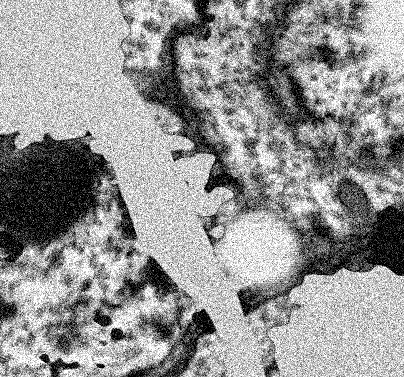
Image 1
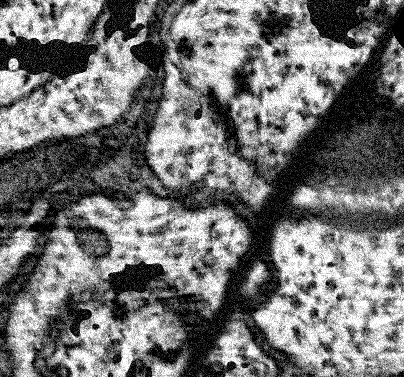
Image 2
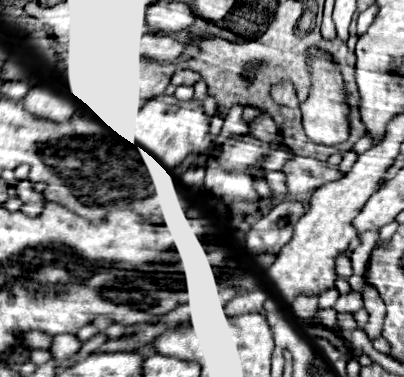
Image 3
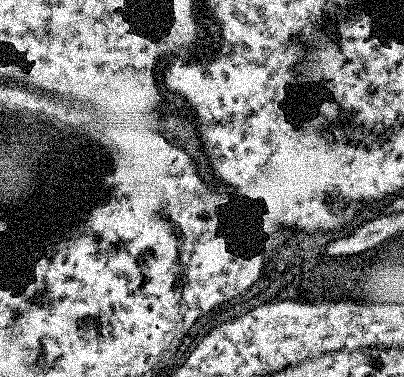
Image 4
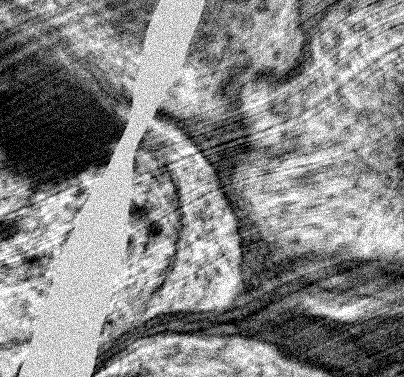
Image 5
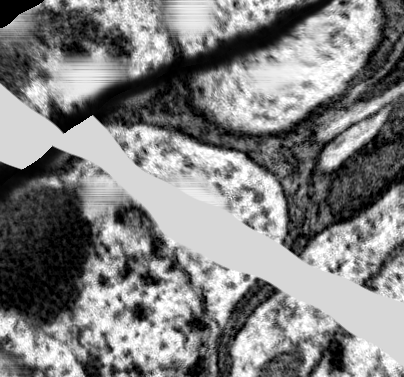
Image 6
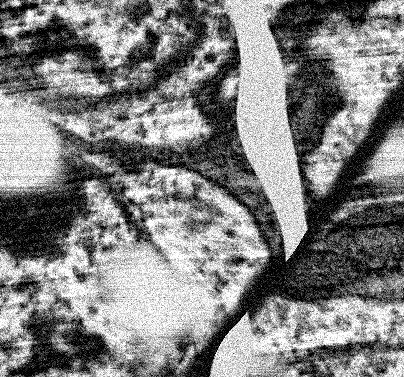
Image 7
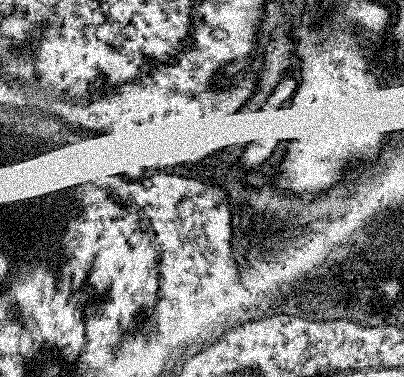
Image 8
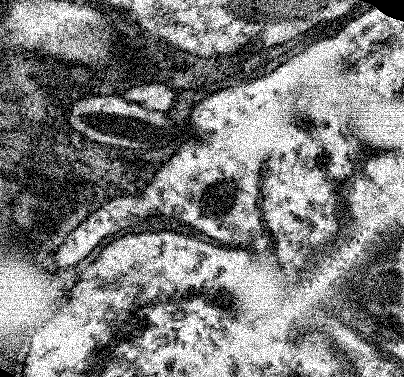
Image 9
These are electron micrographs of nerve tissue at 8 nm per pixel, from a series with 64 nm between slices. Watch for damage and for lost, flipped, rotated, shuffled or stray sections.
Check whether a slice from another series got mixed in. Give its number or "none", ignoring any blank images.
3

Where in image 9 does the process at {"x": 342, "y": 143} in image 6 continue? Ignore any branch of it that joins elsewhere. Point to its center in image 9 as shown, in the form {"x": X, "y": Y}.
{"x": 157, "y": 98}

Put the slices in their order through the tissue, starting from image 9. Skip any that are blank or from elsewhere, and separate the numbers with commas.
9, 8, 7, 6, 5, 4, 2, 1

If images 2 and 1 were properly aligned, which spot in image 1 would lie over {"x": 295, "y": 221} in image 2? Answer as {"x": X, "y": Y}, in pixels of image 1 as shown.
{"x": 138, "y": 82}

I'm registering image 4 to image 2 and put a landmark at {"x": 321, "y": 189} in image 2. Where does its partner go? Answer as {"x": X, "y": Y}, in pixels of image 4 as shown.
{"x": 74, "y": 115}

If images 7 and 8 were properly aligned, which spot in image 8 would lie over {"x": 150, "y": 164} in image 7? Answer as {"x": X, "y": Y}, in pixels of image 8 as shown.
{"x": 154, "y": 170}

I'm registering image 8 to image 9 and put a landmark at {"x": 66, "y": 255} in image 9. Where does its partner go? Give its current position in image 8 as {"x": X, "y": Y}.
{"x": 290, "y": 67}

